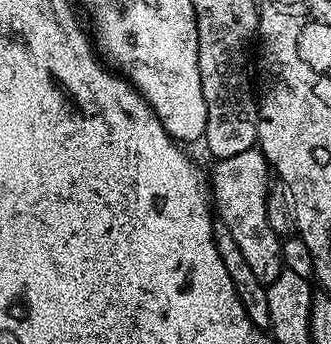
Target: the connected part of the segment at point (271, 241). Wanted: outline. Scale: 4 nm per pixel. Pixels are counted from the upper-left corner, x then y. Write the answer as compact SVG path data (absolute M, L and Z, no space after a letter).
M252 149L239 153L238 156L227 157L216 164L213 171L213 195L217 198L215 211L221 214L223 225L228 228L232 235L236 236L238 247L248 268L255 273L258 281L264 285L273 283L280 277L283 270L282 244L283 239L276 226L269 222L269 175L271 179L271 167L260 150Z

